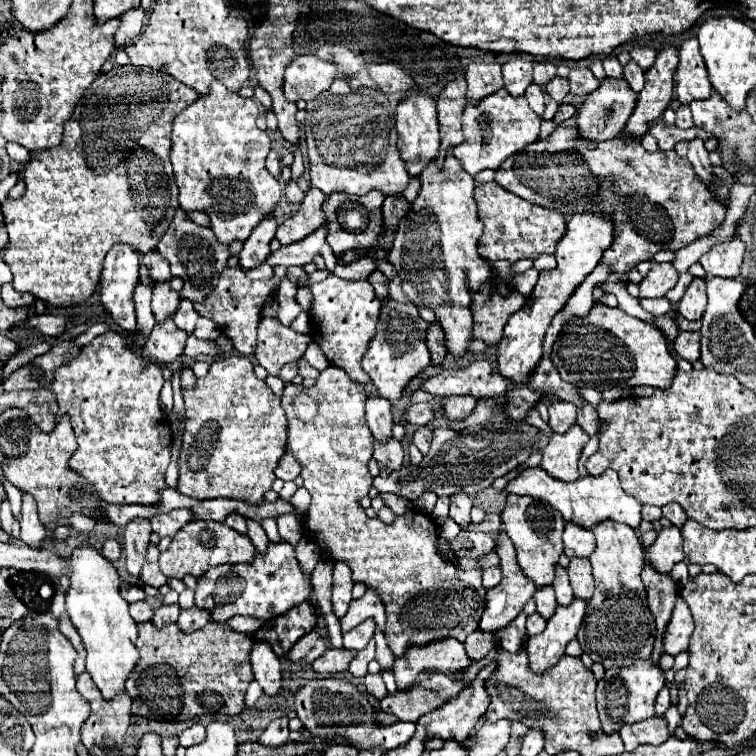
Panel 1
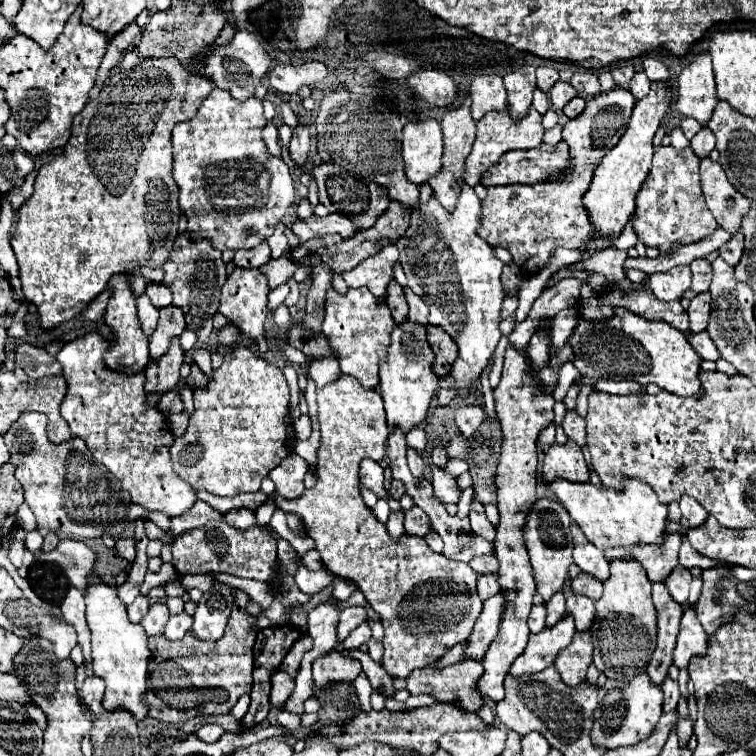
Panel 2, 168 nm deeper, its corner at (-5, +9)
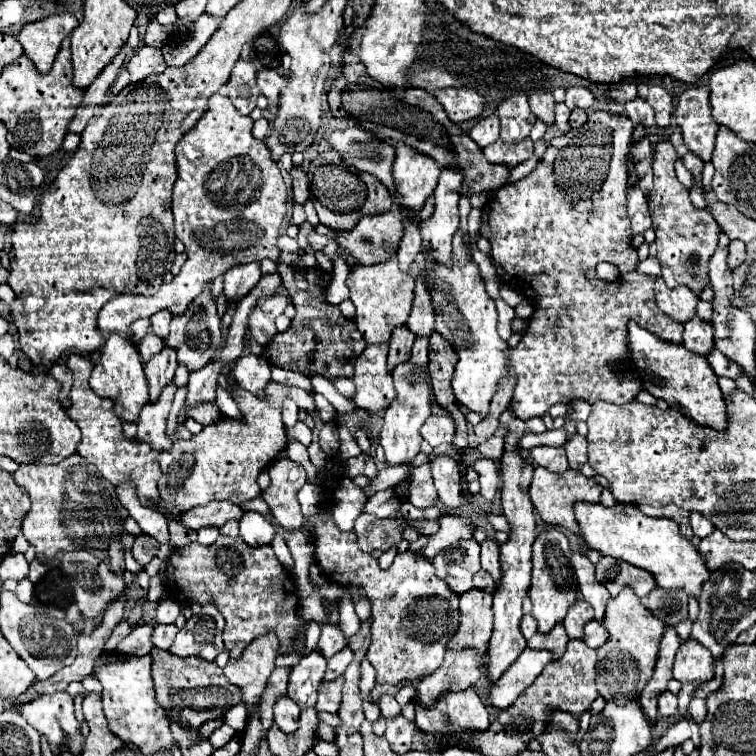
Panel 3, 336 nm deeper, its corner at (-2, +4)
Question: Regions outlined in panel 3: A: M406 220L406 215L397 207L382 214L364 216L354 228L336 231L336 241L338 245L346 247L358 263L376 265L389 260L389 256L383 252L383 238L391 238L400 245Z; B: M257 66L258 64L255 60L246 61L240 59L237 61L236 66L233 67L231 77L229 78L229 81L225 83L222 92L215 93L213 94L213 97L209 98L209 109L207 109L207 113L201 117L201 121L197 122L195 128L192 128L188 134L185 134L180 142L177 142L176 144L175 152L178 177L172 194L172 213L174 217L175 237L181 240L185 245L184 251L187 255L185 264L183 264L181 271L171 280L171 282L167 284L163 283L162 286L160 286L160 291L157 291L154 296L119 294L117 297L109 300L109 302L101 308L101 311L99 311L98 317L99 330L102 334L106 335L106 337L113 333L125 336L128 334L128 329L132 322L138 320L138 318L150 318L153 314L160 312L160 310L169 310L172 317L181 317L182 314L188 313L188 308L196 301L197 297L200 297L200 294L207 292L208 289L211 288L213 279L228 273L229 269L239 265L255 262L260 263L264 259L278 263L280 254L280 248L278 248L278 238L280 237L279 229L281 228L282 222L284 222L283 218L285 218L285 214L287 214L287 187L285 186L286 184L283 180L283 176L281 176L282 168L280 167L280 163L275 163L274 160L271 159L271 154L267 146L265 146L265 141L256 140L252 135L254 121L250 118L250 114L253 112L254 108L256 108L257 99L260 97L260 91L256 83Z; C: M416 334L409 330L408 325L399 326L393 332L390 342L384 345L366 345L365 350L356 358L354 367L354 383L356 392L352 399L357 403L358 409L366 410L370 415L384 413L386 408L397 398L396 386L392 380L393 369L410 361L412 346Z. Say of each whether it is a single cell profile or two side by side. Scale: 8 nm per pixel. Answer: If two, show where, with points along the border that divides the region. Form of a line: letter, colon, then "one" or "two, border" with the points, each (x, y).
A: one
B: two, border (222, 91), (239, 112), (249, 116)
C: two, border (387, 344), (386, 367), (391, 373)

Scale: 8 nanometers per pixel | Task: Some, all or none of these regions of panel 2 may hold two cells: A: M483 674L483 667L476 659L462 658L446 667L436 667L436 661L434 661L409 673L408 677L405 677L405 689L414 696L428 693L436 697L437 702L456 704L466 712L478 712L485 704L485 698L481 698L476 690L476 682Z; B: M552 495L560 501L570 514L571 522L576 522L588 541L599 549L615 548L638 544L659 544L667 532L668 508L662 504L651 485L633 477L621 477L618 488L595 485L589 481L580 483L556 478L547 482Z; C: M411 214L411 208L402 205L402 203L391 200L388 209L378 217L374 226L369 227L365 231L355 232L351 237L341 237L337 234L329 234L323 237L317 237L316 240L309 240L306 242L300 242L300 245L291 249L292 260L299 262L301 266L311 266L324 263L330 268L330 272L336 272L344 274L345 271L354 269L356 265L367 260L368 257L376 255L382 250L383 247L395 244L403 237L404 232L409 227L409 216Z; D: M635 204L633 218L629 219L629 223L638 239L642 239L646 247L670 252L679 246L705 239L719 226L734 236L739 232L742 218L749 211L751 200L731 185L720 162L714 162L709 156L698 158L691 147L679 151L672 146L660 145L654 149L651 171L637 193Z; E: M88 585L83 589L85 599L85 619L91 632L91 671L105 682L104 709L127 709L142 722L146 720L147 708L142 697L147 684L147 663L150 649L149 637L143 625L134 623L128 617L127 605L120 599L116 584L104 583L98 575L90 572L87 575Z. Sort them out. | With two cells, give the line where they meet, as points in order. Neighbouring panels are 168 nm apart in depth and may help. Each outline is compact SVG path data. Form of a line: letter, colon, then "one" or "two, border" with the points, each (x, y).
A: one
B: one
C: one
D: two, border (700, 158), (698, 162), (698, 180), (701, 193), (707, 208), (714, 216), (718, 226)
E: one

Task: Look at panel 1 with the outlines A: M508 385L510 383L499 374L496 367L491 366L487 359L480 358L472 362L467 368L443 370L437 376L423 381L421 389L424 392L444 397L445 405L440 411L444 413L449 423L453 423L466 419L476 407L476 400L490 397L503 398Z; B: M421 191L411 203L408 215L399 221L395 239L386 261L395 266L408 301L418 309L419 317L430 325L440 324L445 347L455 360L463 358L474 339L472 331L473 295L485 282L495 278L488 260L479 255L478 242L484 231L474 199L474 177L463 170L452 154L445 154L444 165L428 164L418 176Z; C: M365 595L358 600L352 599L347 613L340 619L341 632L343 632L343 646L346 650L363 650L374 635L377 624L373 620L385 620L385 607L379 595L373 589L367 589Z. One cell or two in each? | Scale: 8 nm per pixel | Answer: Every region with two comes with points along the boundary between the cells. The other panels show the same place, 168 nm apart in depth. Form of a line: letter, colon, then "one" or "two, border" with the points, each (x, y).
A: two, border (444, 397), (467, 394), (476, 399)
B: one
C: two, border (373, 619), (365, 619), (343, 633)

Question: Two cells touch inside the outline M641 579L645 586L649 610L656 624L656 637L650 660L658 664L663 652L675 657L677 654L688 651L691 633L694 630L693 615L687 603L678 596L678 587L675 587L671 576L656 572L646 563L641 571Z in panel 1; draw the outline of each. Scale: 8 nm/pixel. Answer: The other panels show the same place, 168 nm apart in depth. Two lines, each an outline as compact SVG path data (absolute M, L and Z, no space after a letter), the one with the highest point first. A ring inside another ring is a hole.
M648 563L641 571L641 579L645 586L649 610L656 624L656 637L650 660L658 664L664 652L664 634L674 612L678 587L675 587L671 576L656 572Z
M681 596L677 597L674 612L664 634L664 652L675 657L688 651L691 633L694 630L693 615Z

